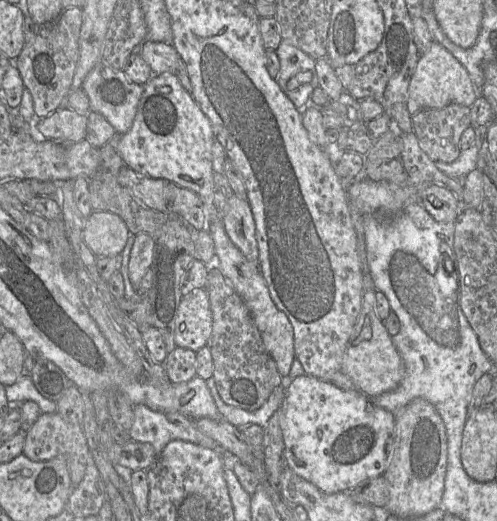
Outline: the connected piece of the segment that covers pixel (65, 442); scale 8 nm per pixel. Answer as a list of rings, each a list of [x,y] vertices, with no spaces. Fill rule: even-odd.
[[[57,412],[41,413],[24,437],[23,454],[27,458],[32,461],[49,461],[58,456],[65,456],[72,486],[76,487],[82,481],[89,457],[89,447],[82,424],[70,423]]]

